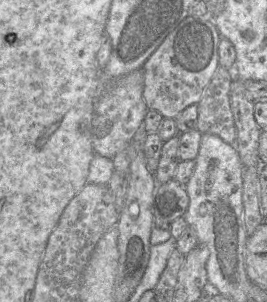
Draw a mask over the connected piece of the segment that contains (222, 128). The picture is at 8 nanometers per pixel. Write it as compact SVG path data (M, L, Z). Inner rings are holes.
M220 65L216 69L198 103L196 129L202 134L217 135L224 142L235 146L236 127L230 102L234 77L234 70Z

